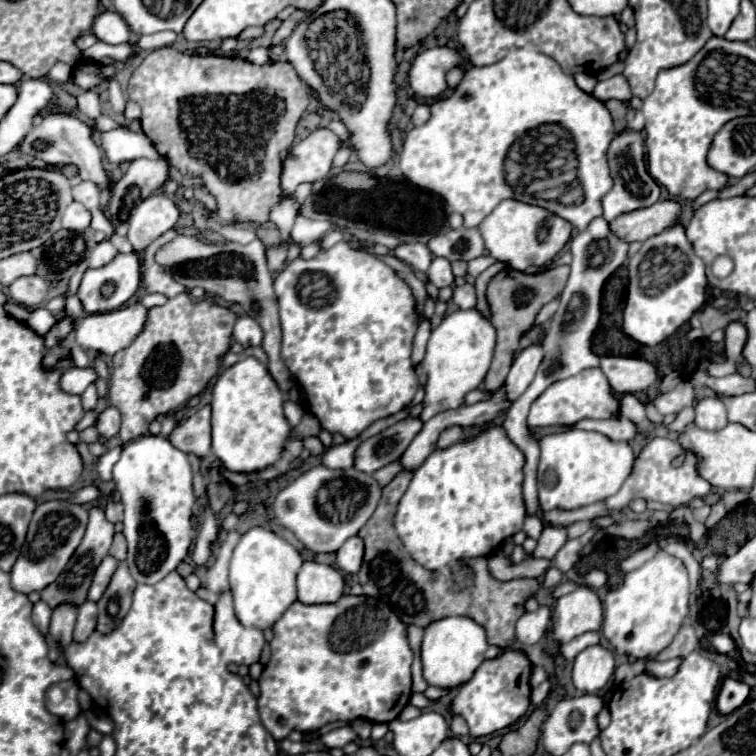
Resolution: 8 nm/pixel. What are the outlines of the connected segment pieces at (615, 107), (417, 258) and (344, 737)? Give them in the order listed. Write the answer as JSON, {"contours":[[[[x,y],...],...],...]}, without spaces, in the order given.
{"contours":[[[[607,100],[605,104],[607,104],[607,108],[609,108],[611,116],[613,116],[613,122],[615,122],[615,130],[617,130],[617,134],[625,132],[625,130],[629,128],[629,126],[627,126],[627,122],[625,122],[627,106],[625,106],[623,102],[619,102],[619,100]]],[[[411,242],[411,244],[401,244],[399,248],[393,250],[393,254],[403,260],[405,264],[409,264],[415,272],[427,272],[433,254],[429,252],[429,248],[425,244],[419,242]]],[[[343,726],[343,728],[335,728],[323,736],[319,736],[319,740],[327,746],[327,748],[343,748],[345,744],[353,742],[357,738],[357,734],[349,728],[349,726]]]]}

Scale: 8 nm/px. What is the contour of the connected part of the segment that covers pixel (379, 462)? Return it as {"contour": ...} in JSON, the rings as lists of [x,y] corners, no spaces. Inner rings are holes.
{"contour":[[[419,418],[399,420],[377,436],[365,440],[355,454],[355,468],[361,472],[375,472],[401,458],[411,440],[421,432],[423,422]]]}

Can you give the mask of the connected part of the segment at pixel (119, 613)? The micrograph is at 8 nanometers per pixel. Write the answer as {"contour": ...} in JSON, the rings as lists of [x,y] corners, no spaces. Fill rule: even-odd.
{"contour":[[[119,564],[109,588],[105,590],[103,598],[97,602],[99,614],[97,614],[97,626],[95,630],[101,634],[113,632],[121,624],[121,620],[127,616],[133,600],[133,590],[137,582],[131,578],[129,570]]]}

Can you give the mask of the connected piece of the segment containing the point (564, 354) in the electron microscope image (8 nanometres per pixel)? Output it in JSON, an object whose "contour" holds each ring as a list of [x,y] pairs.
{"contour":[[[605,218],[593,220],[585,232],[579,232],[571,240],[571,254],[573,254],[571,276],[561,294],[561,304],[549,322],[549,330],[543,340],[545,354],[539,364],[537,376],[531,382],[531,386],[525,390],[525,394],[521,398],[517,398],[505,412],[503,428],[505,428],[507,436],[521,448],[521,452],[525,454],[525,460],[527,460],[523,496],[525,496],[529,514],[537,514],[537,508],[539,508],[537,506],[537,482],[535,482],[537,464],[539,464],[539,444],[527,430],[527,410],[553,382],[569,378],[583,368],[599,366],[599,356],[593,354],[591,342],[593,342],[593,334],[595,334],[595,330],[599,326],[599,318],[601,318],[601,290],[603,290],[605,280],[627,260],[627,250],[629,250],[629,244],[611,232],[609,222]]]}

